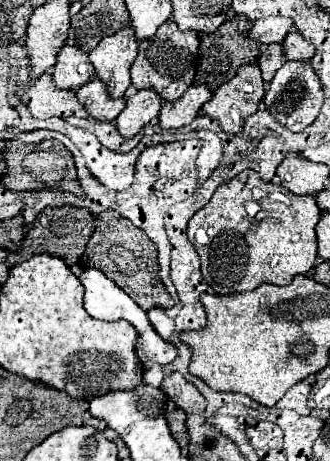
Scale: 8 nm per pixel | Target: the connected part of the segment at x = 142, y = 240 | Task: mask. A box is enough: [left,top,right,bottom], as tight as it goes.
[79,209,175,311]

